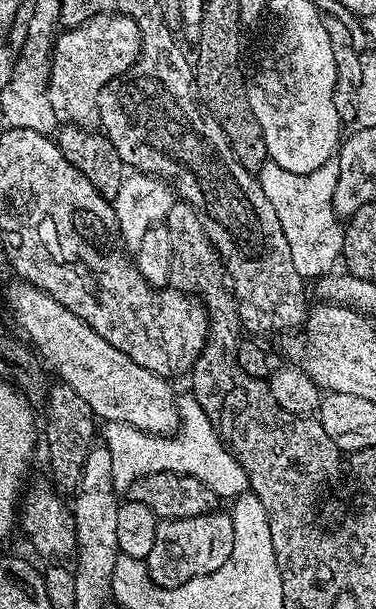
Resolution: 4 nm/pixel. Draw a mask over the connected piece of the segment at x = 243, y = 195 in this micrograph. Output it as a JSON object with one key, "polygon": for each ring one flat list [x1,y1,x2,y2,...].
{"polygon":[[158,28,158,32,150,36,150,44,142,43,141,57,126,75,112,78,104,90,100,90,98,120,101,131,105,132,112,146,116,146,116,154,120,154,127,169,167,181,185,203,197,208,205,217,206,232,226,268,233,294,238,300,238,317,247,333,262,338,265,332,301,329,308,315,307,285,293,265,292,253,276,210,265,197,257,175,240,166,224,130,220,130,220,122,216,122,208,106,202,104,191,57,182,53,175,38,173,31,162,32,162,28]]}

